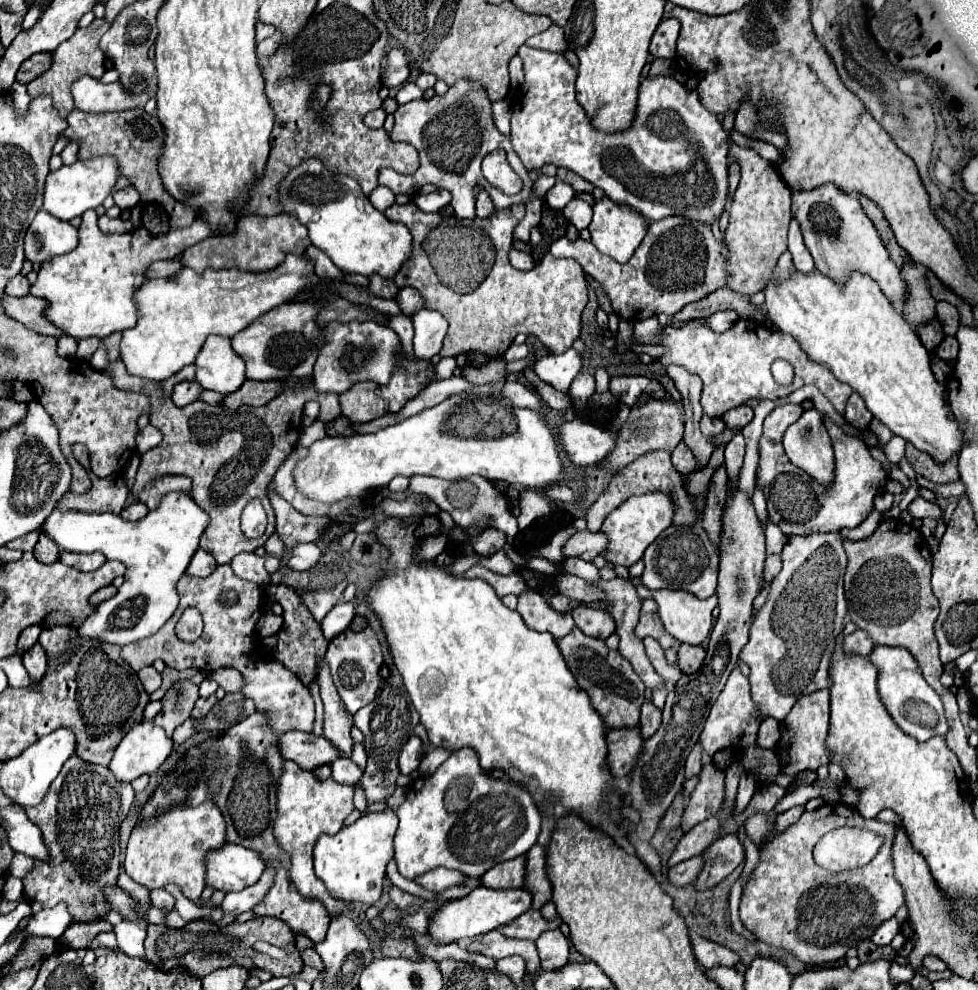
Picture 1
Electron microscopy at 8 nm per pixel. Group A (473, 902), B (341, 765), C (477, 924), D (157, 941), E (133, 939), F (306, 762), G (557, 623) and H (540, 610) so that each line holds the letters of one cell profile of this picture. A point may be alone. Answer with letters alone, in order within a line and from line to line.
A C
B
D
E
F
G H

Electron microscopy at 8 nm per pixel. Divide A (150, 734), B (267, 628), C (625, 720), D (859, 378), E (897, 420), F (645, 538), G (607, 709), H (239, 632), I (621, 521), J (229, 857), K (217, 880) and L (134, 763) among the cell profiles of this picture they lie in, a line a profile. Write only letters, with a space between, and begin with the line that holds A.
A L
B
C G
D E
F I
H
J K

